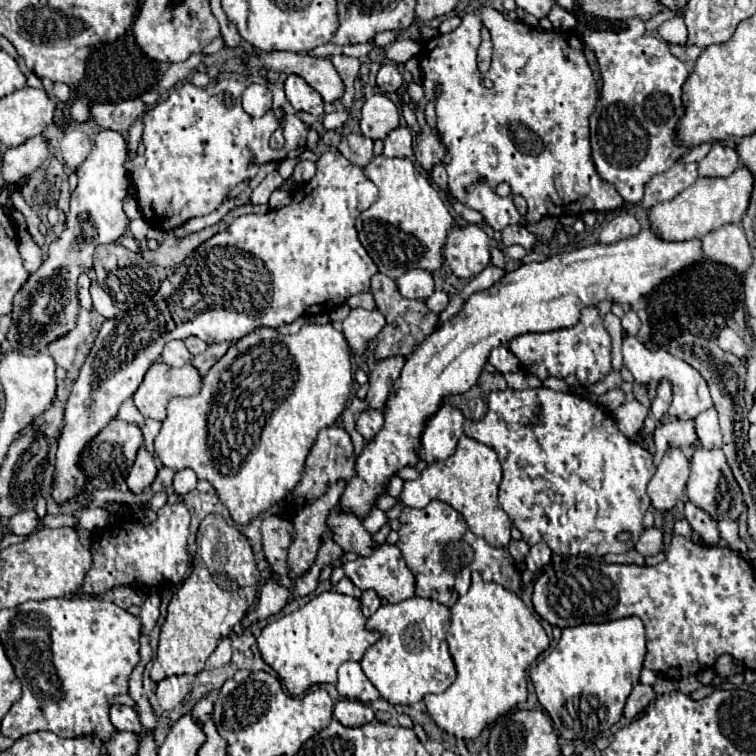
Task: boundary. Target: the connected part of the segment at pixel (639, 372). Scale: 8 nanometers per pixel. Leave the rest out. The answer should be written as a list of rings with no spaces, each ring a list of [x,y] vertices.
[[[625,337],[623,339],[623,361],[625,361],[625,367],[629,367],[629,371],[633,373],[637,383],[647,383],[649,379],[661,379],[661,377],[667,377],[673,383],[673,403],[669,407],[669,415],[681,415],[679,411],[685,411],[685,405],[713,405],[709,387],[705,379],[699,375],[699,371],[663,349],[649,351],[635,337]]]

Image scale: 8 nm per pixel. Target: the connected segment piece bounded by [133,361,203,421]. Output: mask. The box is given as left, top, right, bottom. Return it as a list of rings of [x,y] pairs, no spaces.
[[[155,361],[145,373],[133,401],[145,417],[163,421],[169,399],[195,395],[199,393],[201,385],[203,377],[191,363],[183,367],[169,367],[163,361]]]

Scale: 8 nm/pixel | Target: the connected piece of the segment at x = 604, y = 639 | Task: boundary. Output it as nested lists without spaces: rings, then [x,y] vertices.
[[[631,615],[617,621],[597,623],[597,625],[591,623],[591,625],[565,627],[557,647],[549,655],[545,655],[539,663],[531,665],[529,677],[535,685],[539,703],[551,715],[555,729],[561,733],[561,737],[591,741],[609,733],[609,729],[621,719],[625,701],[633,686],[639,681],[643,659],[645,659],[645,627],[639,617]]]

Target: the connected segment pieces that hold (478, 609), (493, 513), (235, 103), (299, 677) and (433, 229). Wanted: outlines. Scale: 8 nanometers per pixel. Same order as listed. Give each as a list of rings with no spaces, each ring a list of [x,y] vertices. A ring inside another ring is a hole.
[[[473,573],[469,591],[451,607],[449,633],[457,679],[447,691],[425,695],[423,701],[439,729],[457,739],[475,739],[485,725],[527,701],[527,667],[549,647],[549,637],[515,593],[497,583],[485,583],[479,573]]]
[[[463,435],[457,443],[455,453],[447,461],[429,465],[425,471],[421,471],[421,477],[415,481],[405,481],[399,501],[415,509],[427,507],[431,499],[445,501],[463,515],[467,527],[475,535],[483,537],[493,547],[507,547],[511,541],[511,521],[497,503],[499,481],[501,481],[501,465],[497,453],[491,447]]]
[[[221,73],[207,87],[195,87],[191,83],[183,83],[181,87],[175,87],[163,97],[163,101],[159,101],[153,109],[145,113],[143,123],[145,123],[143,129],[145,153],[136,154],[133,159],[127,158],[125,167],[131,175],[133,185],[137,187],[137,203],[145,221],[149,223],[149,227],[159,231],[169,231],[183,225],[191,217],[213,213],[235,185],[239,185],[245,179],[253,179],[257,175],[257,165],[267,161],[283,161],[291,149],[299,147],[307,139],[307,127],[295,115],[295,109],[291,109],[291,103],[287,101],[283,89],[275,87],[263,77],[245,79],[229,73]],[[249,83],[263,83],[273,93],[273,109],[267,111],[263,117],[251,117],[241,107],[241,93]],[[277,107],[283,107],[287,113],[283,123],[279,123],[275,117]],[[277,127],[283,127],[285,145],[281,149],[271,149],[269,139]]]
[[[325,591],[313,597],[305,607],[269,623],[257,643],[261,657],[283,679],[291,695],[301,695],[313,685],[337,683],[337,669],[345,661],[361,661],[365,651],[381,634],[365,629],[365,615],[355,597],[337,591]]]
[[[379,155],[365,167],[365,175],[379,187],[379,197],[361,213],[359,241],[377,269],[391,279],[399,279],[409,269],[437,271],[443,263],[441,249],[445,237],[453,227],[453,215],[439,197],[439,191],[409,159],[389,159]]]

